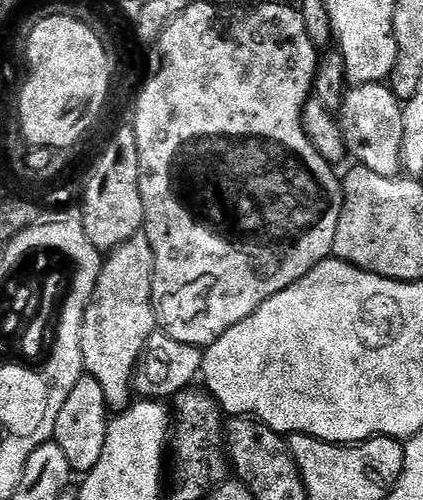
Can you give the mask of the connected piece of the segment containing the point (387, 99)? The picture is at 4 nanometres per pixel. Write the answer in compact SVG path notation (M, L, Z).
M389 84L355 85L345 90L336 120L342 130L347 154L359 165L385 177L399 176L402 169L403 102L390 90Z

